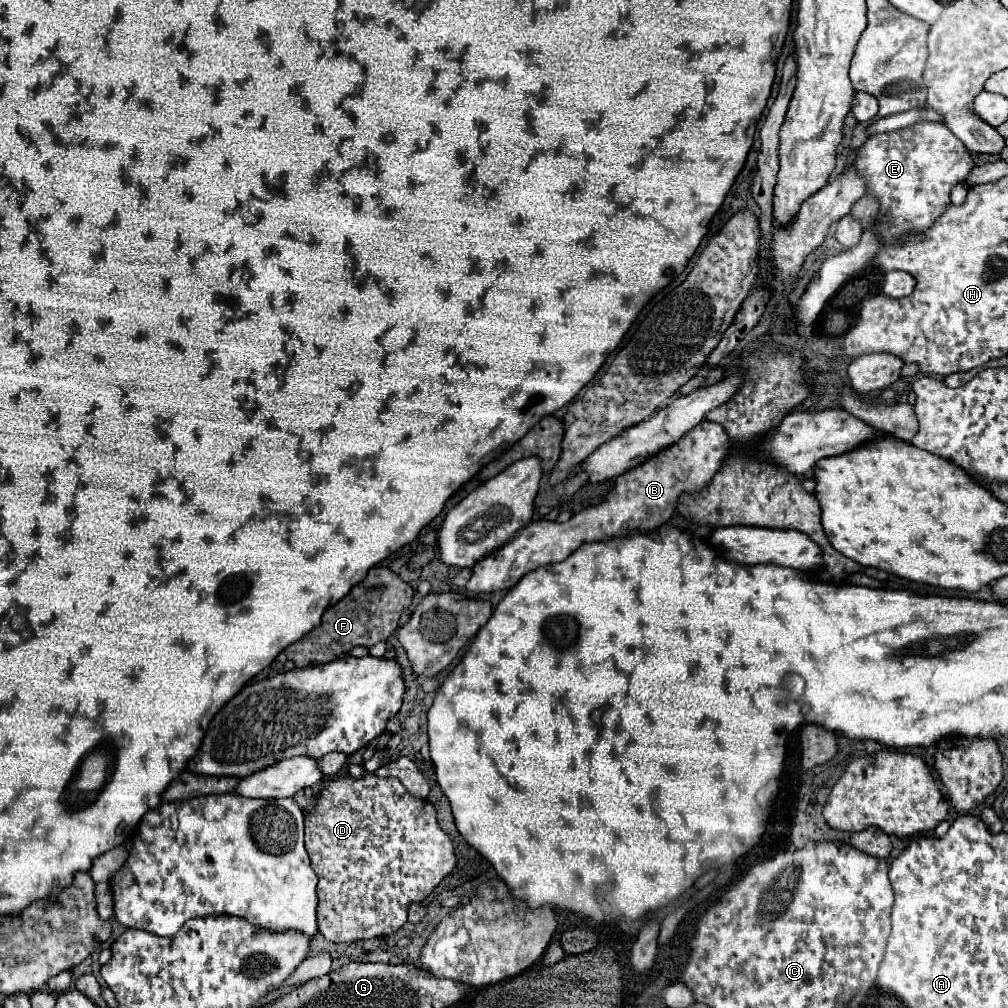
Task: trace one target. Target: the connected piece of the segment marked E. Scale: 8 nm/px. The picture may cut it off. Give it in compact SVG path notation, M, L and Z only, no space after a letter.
M925 120L909 128L869 136L853 160L867 186L867 196L879 202L875 226L883 244L895 244L909 234L927 232L951 204L951 190L965 182L975 162L969 150L943 122Z

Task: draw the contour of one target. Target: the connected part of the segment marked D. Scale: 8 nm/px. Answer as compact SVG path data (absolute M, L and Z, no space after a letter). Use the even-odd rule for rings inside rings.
M375 774L359 780L337 778L323 788L315 810L305 818L305 848L319 878L317 924L329 942L391 936L407 922L407 906L427 898L455 868L453 844L439 828L435 808L427 800L411 796L397 778L377 778Z

